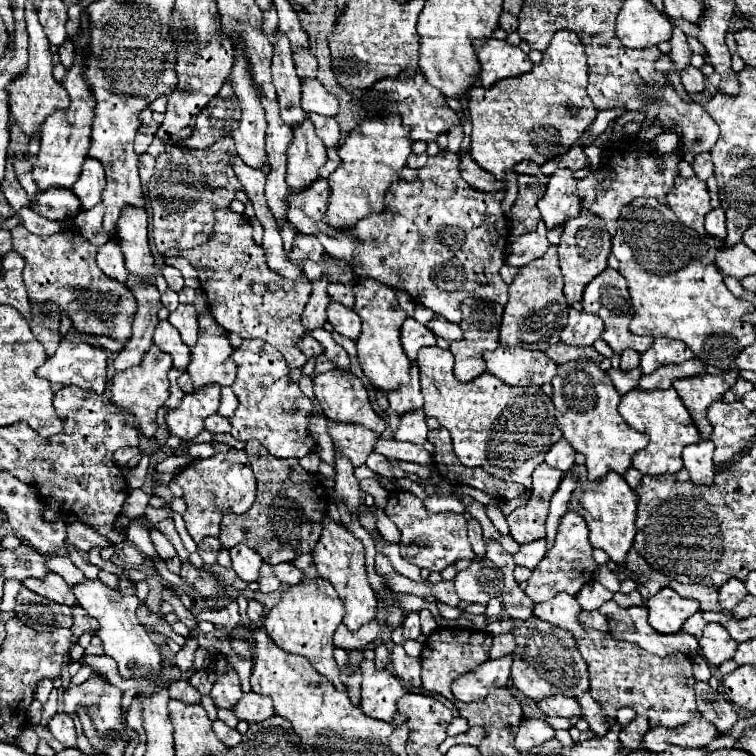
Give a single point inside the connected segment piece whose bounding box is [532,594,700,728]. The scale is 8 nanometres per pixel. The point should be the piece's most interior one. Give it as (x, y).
(621, 674)

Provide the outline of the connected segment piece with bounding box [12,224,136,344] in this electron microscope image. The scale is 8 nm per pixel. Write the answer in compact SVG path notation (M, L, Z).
M24 226L12 230L14 250L26 260L24 284L32 302L54 300L64 310L78 332L108 336L122 344L130 340L132 320L136 314L136 298L130 288L108 278L96 266L98 248L90 244L80 232L64 230L54 236L36 236Z

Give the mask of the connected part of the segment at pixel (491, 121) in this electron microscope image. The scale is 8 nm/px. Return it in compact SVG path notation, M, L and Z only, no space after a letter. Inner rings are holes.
M558 30L548 50L544 52L542 62L534 64L534 68L528 74L500 80L488 90L482 86L472 86L468 92L468 112L470 112L470 122L474 126L472 150L470 150L474 160L486 172L500 178L508 168L512 168L522 160L544 164L546 160L552 160L554 156L568 152L572 144L582 136L582 132L592 126L598 114L592 100L586 94L586 82L588 82L588 64L580 38L576 36L576 32Z

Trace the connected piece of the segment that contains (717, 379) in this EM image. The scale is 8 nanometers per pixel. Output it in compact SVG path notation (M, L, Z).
M730 372L726 376L698 376L694 380L674 380L672 388L678 392L680 400L684 402L686 410L690 412L700 438L706 440L710 436L710 426L706 420L706 410L712 402L722 400L722 396L730 390L732 384L736 384L738 374Z

